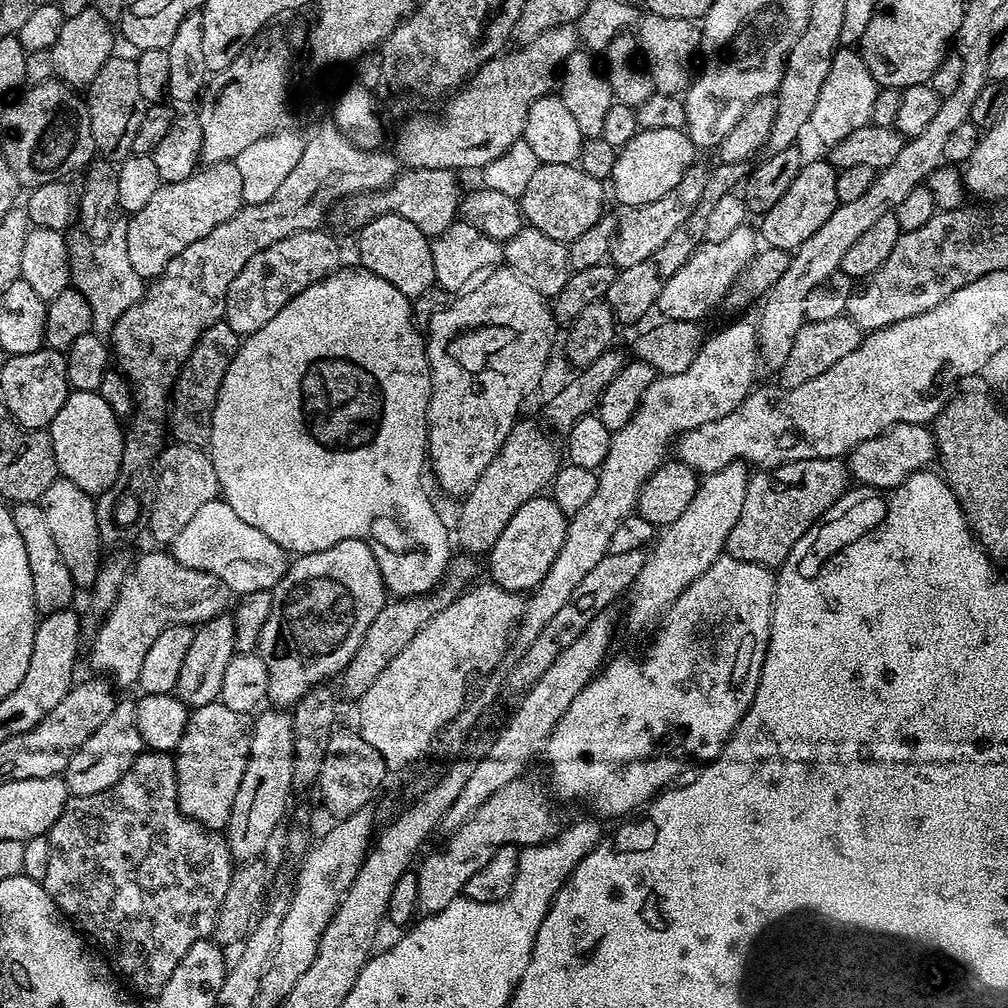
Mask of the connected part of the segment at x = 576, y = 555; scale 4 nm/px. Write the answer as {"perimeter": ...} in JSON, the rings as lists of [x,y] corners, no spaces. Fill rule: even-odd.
{"perimeter":[[[751,319],[738,320],[714,336],[709,335],[704,345],[698,350],[694,362],[690,362],[690,366],[686,366],[682,374],[657,375],[650,390],[646,390],[634,418],[630,418],[630,422],[626,422],[622,430],[613,432],[610,450],[606,453],[606,462],[602,462],[598,470],[598,490],[594,490],[590,502],[586,502],[586,506],[582,506],[582,510],[578,510],[578,514],[574,514],[569,519],[568,533],[562,542],[562,550],[558,550],[558,558],[554,558],[554,566],[546,570],[546,578],[542,578],[540,585],[533,588],[527,597],[524,616],[520,620],[520,627],[516,629],[510,645],[513,653],[519,654],[527,650],[530,642],[534,642],[538,634],[542,634],[542,626],[546,626],[546,622],[550,622],[550,618],[554,618],[559,608],[563,607],[571,594],[574,594],[575,588],[582,583],[582,578],[586,578],[591,568],[596,563],[602,562],[602,558],[608,555],[610,537],[614,534],[615,527],[618,526],[618,522],[622,522],[622,518],[633,515],[640,498],[641,488],[658,470],[658,466],[664,463],[673,441],[683,432],[689,432],[698,426],[706,426],[706,422],[714,422],[714,418],[726,418],[726,414],[733,412],[748,397],[748,393],[757,383],[756,364],[758,368],[761,360],[762,353],[760,344],[756,340],[755,323]]]}

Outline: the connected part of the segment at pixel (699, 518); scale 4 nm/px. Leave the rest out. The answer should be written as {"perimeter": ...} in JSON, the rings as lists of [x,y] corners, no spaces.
{"perimeter":[[[735,460],[721,472],[707,473],[702,482],[697,483],[694,498],[690,498],[690,506],[686,506],[682,518],[657,535],[642,566],[642,574],[638,574],[627,597],[628,613],[622,620],[628,623],[630,631],[647,633],[668,611],[678,594],[682,594],[694,578],[706,574],[716,559],[725,555],[730,530],[734,530],[734,522],[742,515],[742,502],[746,502],[749,475],[749,465],[743,460]]]}

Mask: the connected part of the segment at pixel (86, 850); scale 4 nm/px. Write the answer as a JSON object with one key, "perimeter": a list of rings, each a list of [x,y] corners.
{"perimeter":[[[145,750],[118,778],[118,782],[114,782],[114,786],[110,786],[98,794],[69,798],[60,817],[54,822],[54,826],[48,831],[47,835],[50,842],[50,866],[46,869],[46,878],[42,882],[45,890],[50,894],[50,898],[55,902],[56,907],[69,921],[79,925],[89,937],[92,935],[108,951],[109,957],[107,956],[107,959],[114,965],[115,971],[121,977],[124,975],[132,983],[133,989],[131,988],[131,991],[133,993],[141,992],[141,994],[136,993],[141,997],[155,998],[159,996],[162,986],[166,986],[170,974],[174,974],[174,966],[178,966],[182,954],[186,954],[186,950],[190,950],[190,946],[194,946],[194,942],[211,937],[214,922],[218,918],[218,910],[222,906],[222,898],[226,898],[226,890],[230,890],[230,878],[232,877],[234,861],[230,854],[227,835],[210,828],[204,828],[189,816],[183,816],[178,806],[177,796],[175,759],[166,752]]]}

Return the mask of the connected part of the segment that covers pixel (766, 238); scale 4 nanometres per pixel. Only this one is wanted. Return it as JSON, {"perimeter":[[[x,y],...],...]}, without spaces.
{"perimeter":[[[831,159],[808,160],[801,163],[798,174],[794,174],[794,182],[786,189],[786,194],[770,206],[758,220],[758,236],[767,247],[777,248],[789,254],[795,252],[806,238],[811,238],[825,224],[826,218],[834,214],[841,204],[838,198],[838,169]]]}

